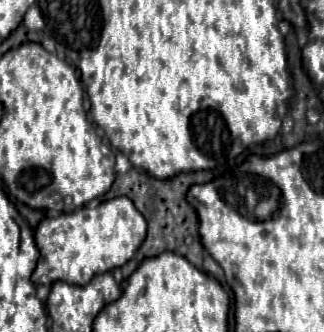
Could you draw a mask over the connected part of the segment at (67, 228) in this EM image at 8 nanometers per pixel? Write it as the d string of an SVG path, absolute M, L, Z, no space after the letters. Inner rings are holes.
M115 197L99 203L93 209L81 207L73 213L61 213L59 217L45 219L35 229L35 243L41 255L31 275L31 281L35 285L53 285L55 281L87 285L93 275L107 273L131 261L145 237L147 221L127 197Z

